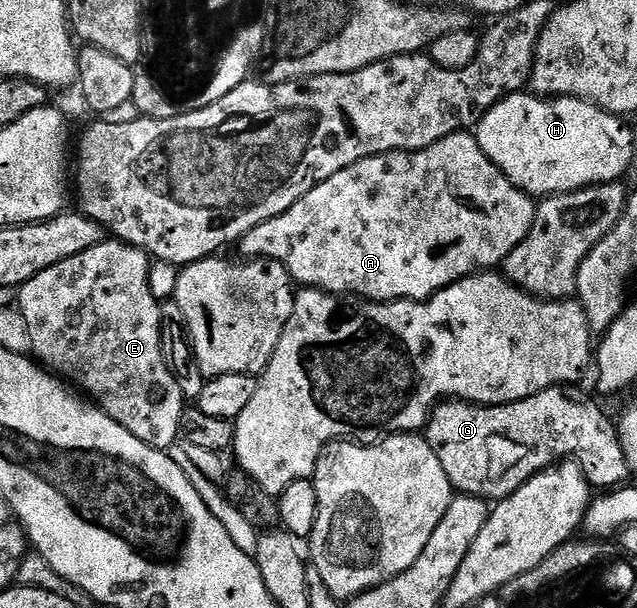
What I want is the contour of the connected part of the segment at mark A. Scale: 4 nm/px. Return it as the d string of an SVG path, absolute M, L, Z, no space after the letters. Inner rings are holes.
M459 132L444 136L444 140L423 150L393 150L387 154L377 154L336 172L336 176L324 180L319 186L312 188L312 192L296 200L296 204L292 204L288 212L272 220L264 220L264 224L247 232L237 243L236 249L246 260L271 258L284 264L290 277L302 288L323 290L326 294L339 296L357 296L367 302L425 302L453 282L468 278L471 274L501 267L502 261L529 236L535 209L535 199L516 188L516 184L512 184L512 180L508 180L508 176L504 176L504 172L500 172L500 168L496 168L496 164L492 164L488 156L484 156L484 148L480 148L477 137L470 132Z

